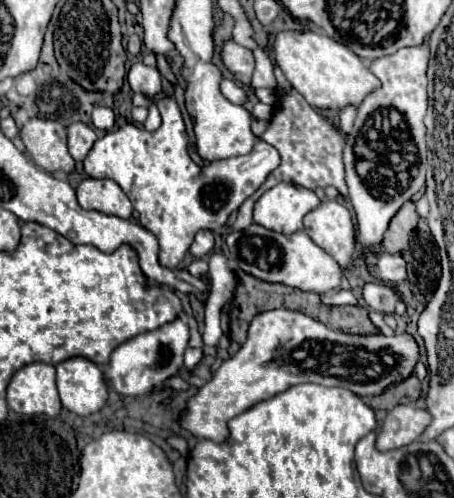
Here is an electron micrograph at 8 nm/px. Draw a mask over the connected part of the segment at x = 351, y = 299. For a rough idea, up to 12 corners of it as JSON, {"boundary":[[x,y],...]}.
{"boundary":[[329,291],[321,297],[325,305],[359,305],[351,291]]}

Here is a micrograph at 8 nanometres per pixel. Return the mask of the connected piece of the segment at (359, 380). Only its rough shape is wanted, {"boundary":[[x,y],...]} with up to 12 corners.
{"boundary":[[259,313],[181,425],[229,419],[299,383],[381,395],[415,375],[409,333],[349,335]]}

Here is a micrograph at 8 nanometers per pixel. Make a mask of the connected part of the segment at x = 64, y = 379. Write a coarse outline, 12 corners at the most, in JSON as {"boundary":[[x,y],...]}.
{"boundary":[[83,357],[57,369],[63,407],[97,413],[109,395],[103,371]]}

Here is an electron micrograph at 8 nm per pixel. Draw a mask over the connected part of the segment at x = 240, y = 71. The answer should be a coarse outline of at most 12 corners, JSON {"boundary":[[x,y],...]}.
{"boundary":[[225,41],[223,63],[243,85],[251,83],[253,53]]}

